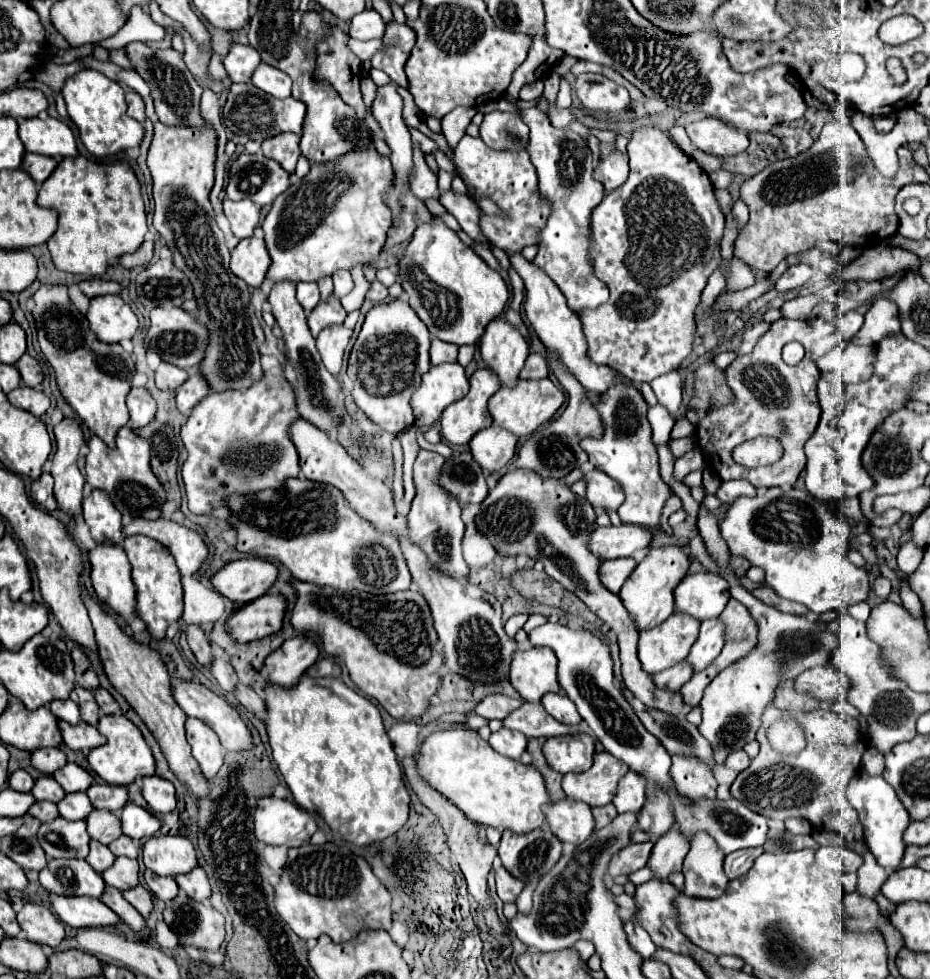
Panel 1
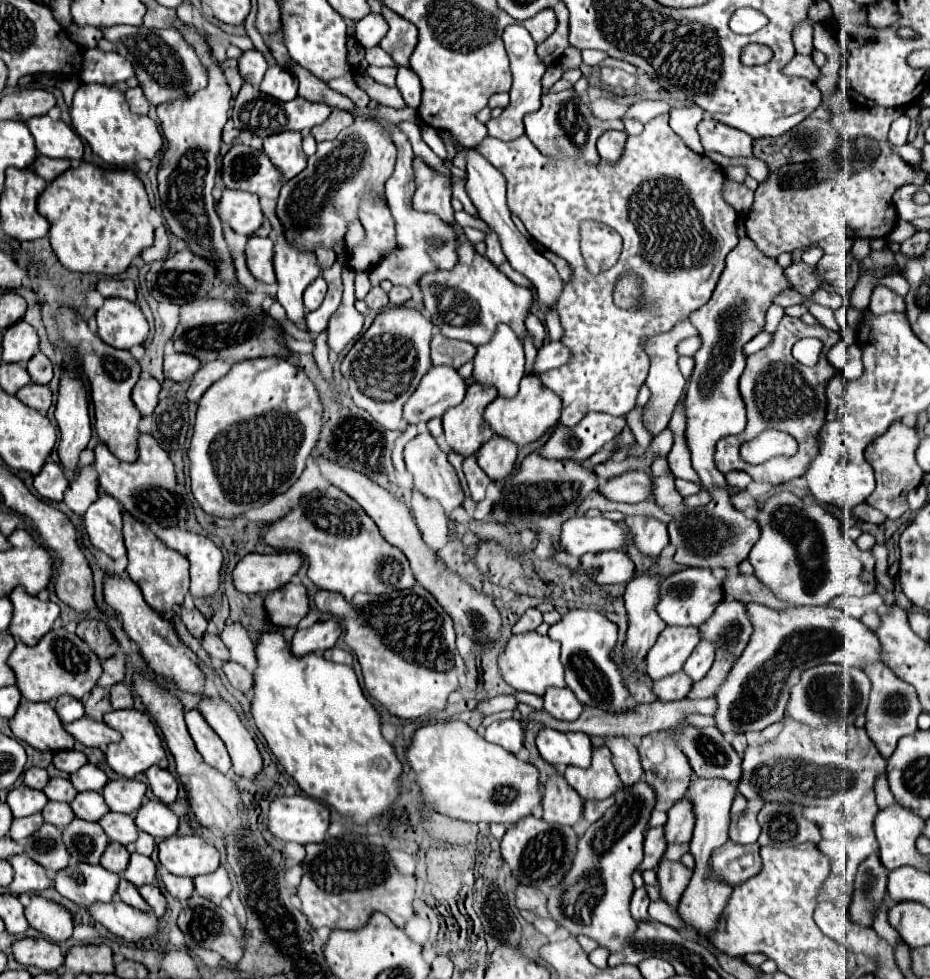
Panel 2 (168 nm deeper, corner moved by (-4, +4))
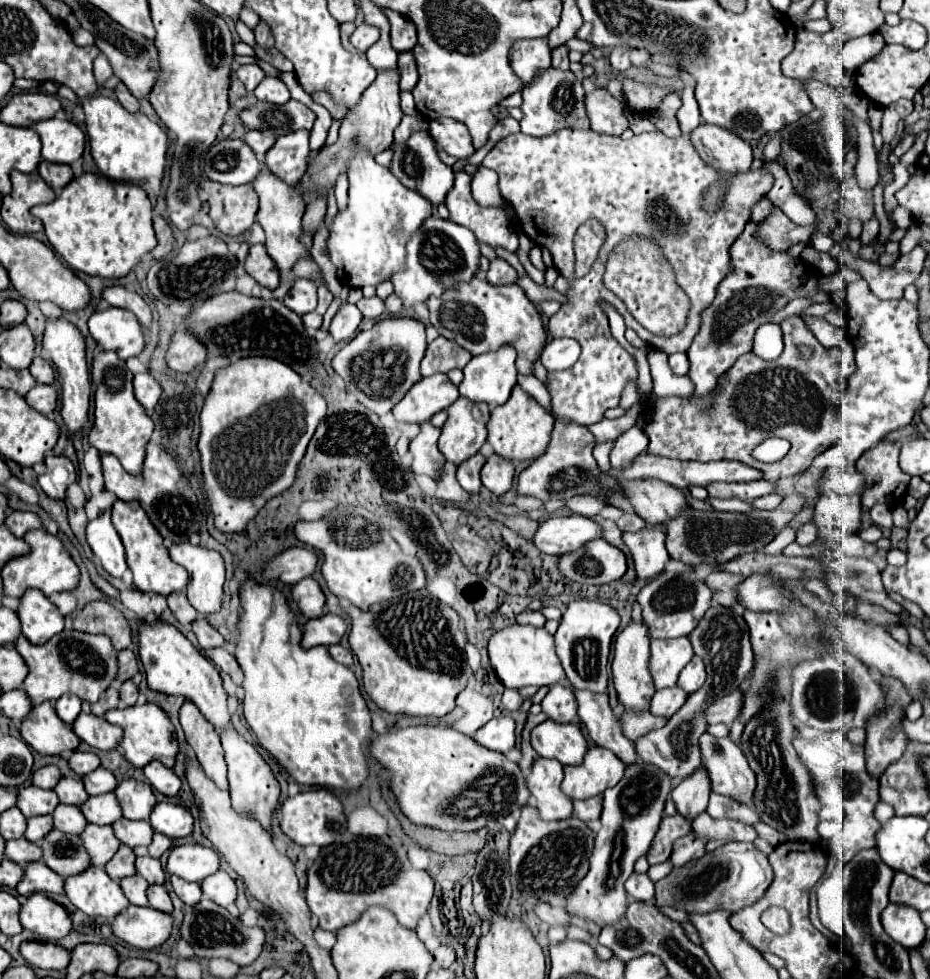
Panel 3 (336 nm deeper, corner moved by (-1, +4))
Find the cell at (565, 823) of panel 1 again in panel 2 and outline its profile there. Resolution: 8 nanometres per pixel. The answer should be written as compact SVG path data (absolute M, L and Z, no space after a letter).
M554 773L542 787L542 809L544 821L574 825L582 817L584 801L580 795L566 783L564 775Z

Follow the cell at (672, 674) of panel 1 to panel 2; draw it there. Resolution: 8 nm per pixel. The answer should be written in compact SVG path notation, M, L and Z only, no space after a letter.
M680 671L680 673L670 675L666 679L654 681L652 693L660 701L680 701L688 695L690 689L692 689L692 679L688 679L688 675L684 671Z

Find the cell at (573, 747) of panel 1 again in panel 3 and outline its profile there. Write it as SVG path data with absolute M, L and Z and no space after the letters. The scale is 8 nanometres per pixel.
M551 719L543 721L531 731L531 745L537 751L537 755L547 757L547 759L557 759L561 765L581 765L587 753L587 741L575 723L559 725L559 723L553 723Z

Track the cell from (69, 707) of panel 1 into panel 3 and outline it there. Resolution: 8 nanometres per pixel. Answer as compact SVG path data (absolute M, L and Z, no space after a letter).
M63 695L55 701L55 711L63 723L73 723L81 713L81 699L77 695Z

